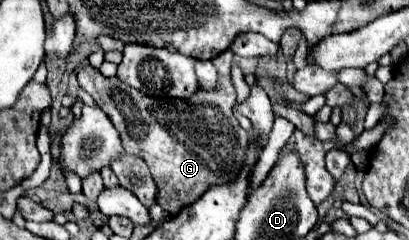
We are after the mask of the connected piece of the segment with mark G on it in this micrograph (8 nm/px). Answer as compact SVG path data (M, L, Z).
M228 49L214 61L218 61L220 73L218 89L204 89L200 95L196 95L196 99L188 99L188 103L180 103L180 99L170 101L140 95L120 79L104 77L92 65L86 65L78 71L80 87L88 91L98 107L110 117L112 125L120 133L124 149L128 153L140 155L148 163L158 187L156 203L168 213L176 213L182 205L194 203L212 185L230 183L236 177L236 171L240 171L240 163L244 163L244 151L248 147L250 133L238 125L232 113L236 103L236 91L230 77L234 53Z

